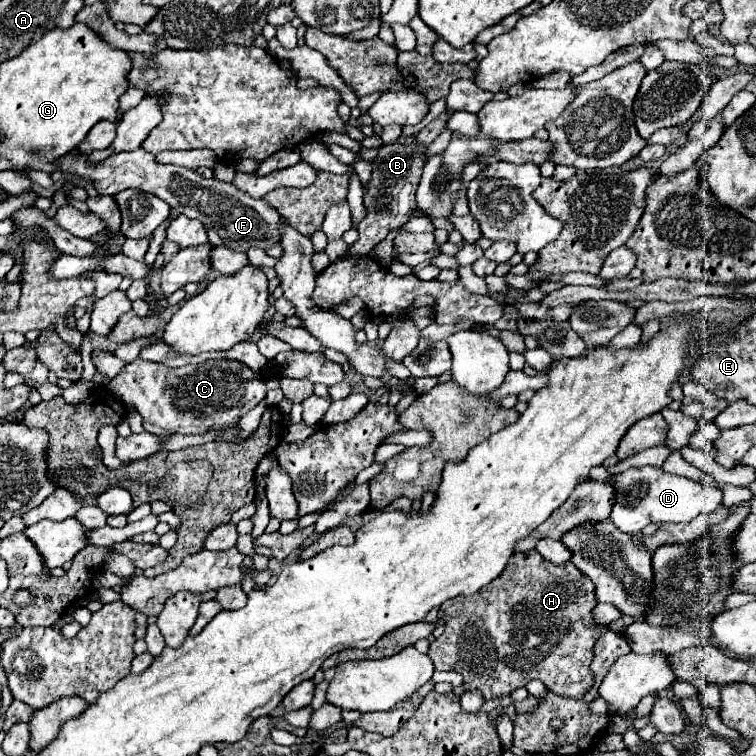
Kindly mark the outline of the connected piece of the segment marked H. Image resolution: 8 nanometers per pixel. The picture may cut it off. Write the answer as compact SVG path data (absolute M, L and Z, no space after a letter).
M536 550L516 552L508 560L508 566L500 578L492 580L484 590L470 596L460 596L440 606L444 614L444 634L430 644L428 656L436 670L456 670L464 678L466 690L480 690L486 700L526 686L530 680L540 678L548 690L580 700L594 686L594 674L590 670L592 648L606 626L600 626L592 618L592 610L598 604L592 580L582 574L572 562L552 564Z

